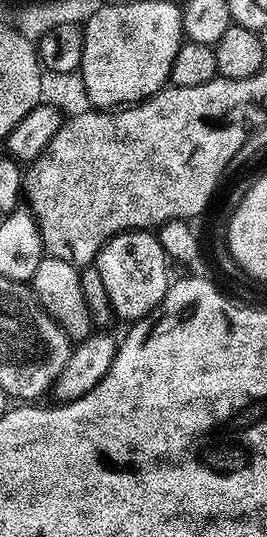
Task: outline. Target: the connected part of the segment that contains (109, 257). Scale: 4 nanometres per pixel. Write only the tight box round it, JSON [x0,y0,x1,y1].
[95,230,171,322]

